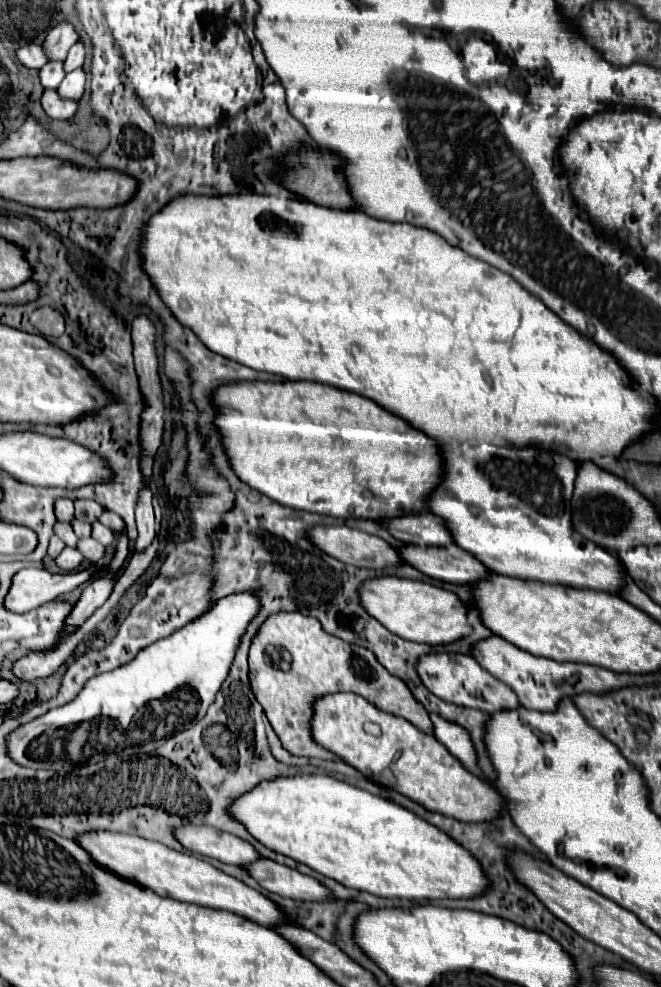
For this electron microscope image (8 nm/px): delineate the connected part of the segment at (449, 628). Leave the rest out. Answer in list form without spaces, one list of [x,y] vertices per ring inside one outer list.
[[[376,577],[362,585],[360,589],[362,607],[378,619],[386,629],[396,633],[402,639],[426,645],[448,645],[460,641],[462,637],[472,633],[472,625],[468,621],[466,603],[456,597],[452,591],[434,587],[430,583],[400,579],[400,577]]]

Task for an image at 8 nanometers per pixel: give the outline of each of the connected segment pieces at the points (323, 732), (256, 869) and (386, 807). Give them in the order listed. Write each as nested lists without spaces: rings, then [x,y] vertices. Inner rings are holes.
[[[334,693],[320,697],[314,703],[312,737],[374,783],[394,789],[424,805],[426,809],[442,813],[446,817],[450,815],[464,823],[482,823],[498,819],[506,805],[506,799],[492,785],[466,771],[462,763],[452,757],[450,751],[442,743],[438,743],[434,735],[418,731],[402,717],[376,709],[360,695]],[[366,721],[378,723],[382,735],[368,735],[362,729]]]
[[[260,859],[246,867],[252,877],[268,891],[282,897],[292,897],[300,901],[334,901],[332,891],[310,875],[302,875],[296,869],[280,865],[270,859]]]
[[[296,775],[280,777],[280,781],[270,783],[266,781],[236,801],[232,805],[232,813],[246,825],[252,837],[256,837],[266,847],[302,861],[314,871],[358,891],[368,891],[380,897],[436,901],[462,897],[474,899],[490,889],[490,879],[482,871],[482,865],[448,833],[404,809],[402,805],[326,775]]]

